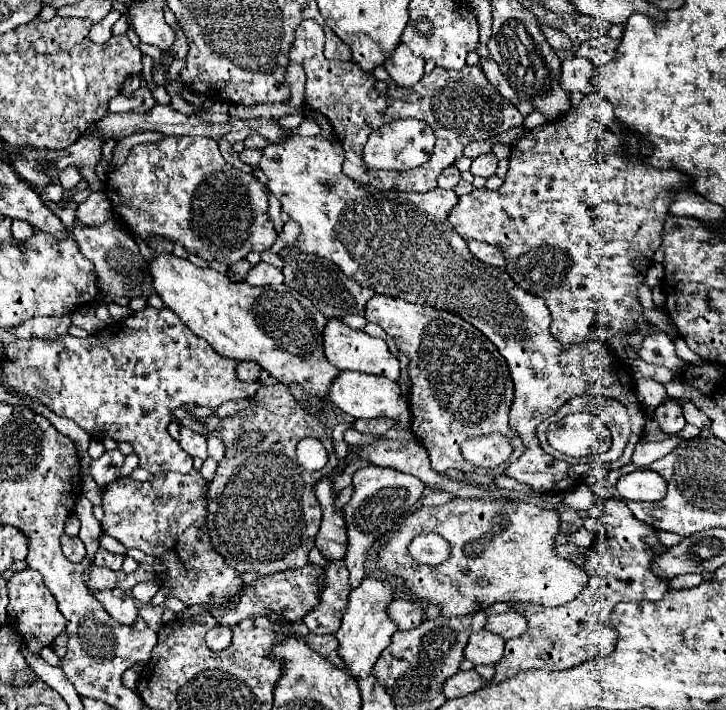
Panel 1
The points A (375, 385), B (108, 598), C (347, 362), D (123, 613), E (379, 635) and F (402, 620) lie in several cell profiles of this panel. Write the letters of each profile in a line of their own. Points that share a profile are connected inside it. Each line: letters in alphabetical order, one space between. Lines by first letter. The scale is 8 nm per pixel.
A
B D
C
E
F

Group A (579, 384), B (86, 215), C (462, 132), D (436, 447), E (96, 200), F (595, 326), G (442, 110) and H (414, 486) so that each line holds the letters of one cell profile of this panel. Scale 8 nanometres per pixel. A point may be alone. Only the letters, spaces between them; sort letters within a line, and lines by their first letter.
A
B E
C G
D
F
H

